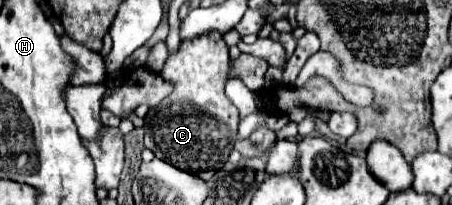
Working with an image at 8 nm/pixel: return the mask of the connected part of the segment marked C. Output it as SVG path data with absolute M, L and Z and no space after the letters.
M221 36L181 42L179 52L167 58L161 72L167 82L173 82L173 92L145 116L145 148L175 168L209 180L227 162L237 140L239 112L225 94L229 72L229 48Z

